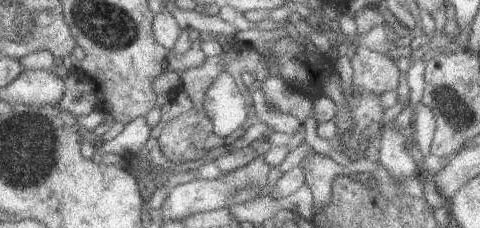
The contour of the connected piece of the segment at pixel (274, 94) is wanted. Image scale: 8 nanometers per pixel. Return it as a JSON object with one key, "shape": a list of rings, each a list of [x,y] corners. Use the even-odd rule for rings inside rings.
{"shape":[[[261,75],[261,77],[264,82],[261,89],[269,109],[296,116],[303,124],[312,113],[313,97],[304,96],[293,90],[280,76]]]}

